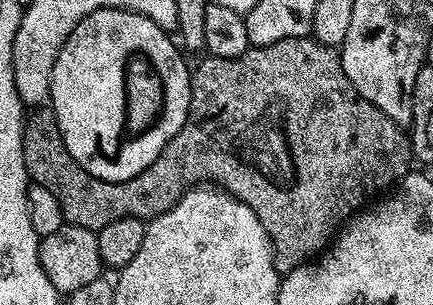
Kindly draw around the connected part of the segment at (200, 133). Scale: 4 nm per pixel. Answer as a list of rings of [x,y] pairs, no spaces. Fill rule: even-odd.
[[[313,36],[293,37],[292,39],[280,39],[280,43],[253,46],[246,49],[244,55],[236,55],[236,59],[220,59],[209,55],[203,56],[203,58],[198,66],[196,64],[193,66],[190,74],[190,110],[186,116],[184,127],[180,127],[180,131],[167,143],[164,151],[160,151],[158,158],[148,168],[127,181],[96,179],[96,175],[84,171],[84,167],[80,167],[80,163],[76,163],[76,159],[72,159],[68,147],[64,147],[64,139],[60,135],[60,127],[54,118],[53,109],[38,107],[31,112],[34,113],[31,117],[29,114],[25,118],[22,127],[22,146],[24,147],[26,170],[33,184],[48,187],[48,191],[52,191],[52,195],[56,195],[65,224],[97,231],[108,227],[108,223],[116,223],[116,219],[135,217],[149,223],[152,218],[164,215],[164,211],[171,209],[189,189],[202,187],[209,183],[211,186],[221,187],[224,192],[232,194],[248,207],[252,207],[252,211],[256,211],[256,219],[260,219],[260,223],[264,223],[264,231],[268,231],[270,236],[270,242],[274,248],[276,271],[280,275],[285,275],[291,273],[296,267],[307,264],[311,259],[317,258],[333,242],[347,218],[355,211],[361,210],[369,202],[366,201],[369,197],[377,198],[379,195],[385,194],[391,186],[411,172],[410,138],[404,132],[403,126],[396,124],[392,118],[384,115],[384,111],[380,111],[372,103],[368,103],[368,99],[361,97],[356,91],[356,87],[352,87],[352,79],[348,79],[348,75],[344,75],[342,59],[335,46],[315,41]]]

